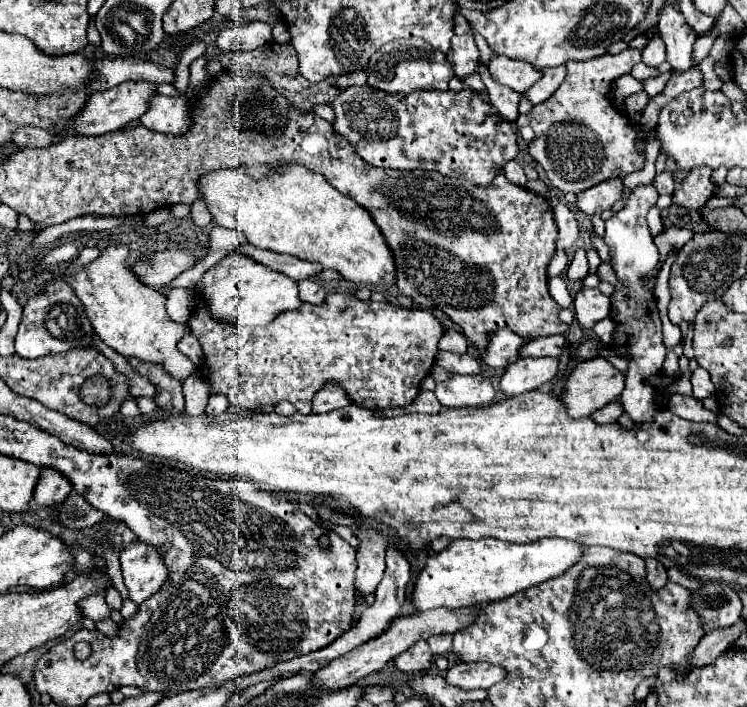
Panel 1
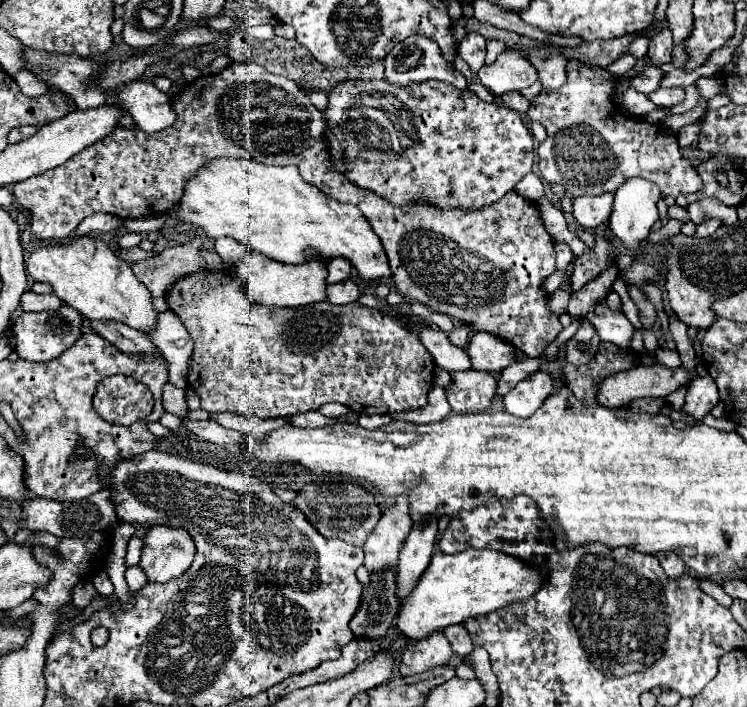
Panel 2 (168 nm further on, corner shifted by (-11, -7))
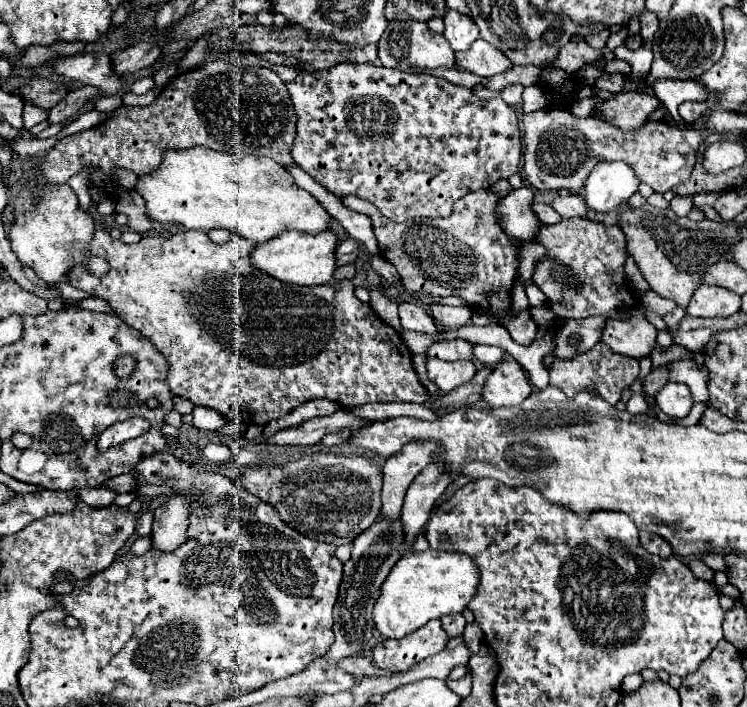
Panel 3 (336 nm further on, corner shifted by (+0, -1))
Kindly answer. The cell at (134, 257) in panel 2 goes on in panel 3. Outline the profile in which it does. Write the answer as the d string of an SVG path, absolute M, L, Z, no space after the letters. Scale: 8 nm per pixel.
M97 230L89 250L109 260L111 272L95 278L87 270L75 268L69 278L75 288L105 298L127 324L157 346L167 358L167 384L175 396L187 398L195 406L213 408L231 422L267 424L315 398L327 398L347 408L367 402L423 404L429 398L399 332L381 322L375 310L353 294L349 280L313 288L283 284L251 268L249 252L253 248L253 242L235 232L227 244L219 246L199 230L179 232L169 238L147 236L137 244L123 244L113 240L109 232Z

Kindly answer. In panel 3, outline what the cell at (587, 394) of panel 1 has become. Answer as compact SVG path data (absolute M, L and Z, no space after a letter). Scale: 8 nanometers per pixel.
M679 360L667 364L669 368L669 380L671 382L683 382L693 392L693 402L707 402L707 368L703 364L697 364L695 360Z

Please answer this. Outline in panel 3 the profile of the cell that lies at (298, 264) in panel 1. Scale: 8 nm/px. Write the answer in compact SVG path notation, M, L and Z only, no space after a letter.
M345 240L345 242L341 242L341 244L337 246L337 250L335 250L335 262L337 262L337 266L351 264L351 262L357 258L357 254L359 254L357 242Z

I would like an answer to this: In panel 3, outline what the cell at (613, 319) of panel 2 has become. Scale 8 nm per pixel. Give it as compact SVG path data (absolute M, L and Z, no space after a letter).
M633 314L627 320L613 320L613 332L609 318L603 328L601 342L605 342L611 350L623 356L641 358L641 356L649 356L655 338L657 338L657 328L649 324L641 314Z

